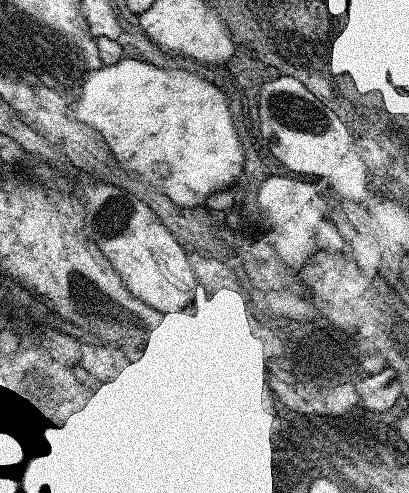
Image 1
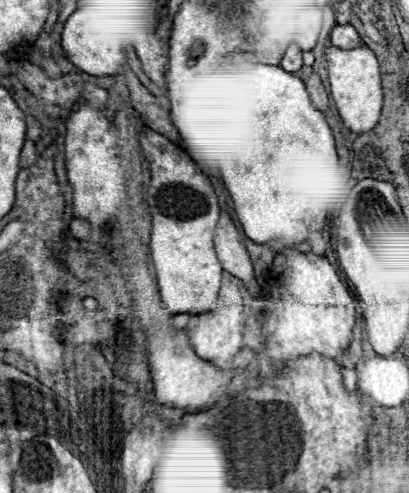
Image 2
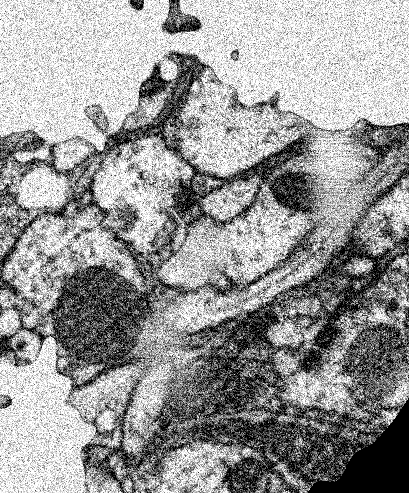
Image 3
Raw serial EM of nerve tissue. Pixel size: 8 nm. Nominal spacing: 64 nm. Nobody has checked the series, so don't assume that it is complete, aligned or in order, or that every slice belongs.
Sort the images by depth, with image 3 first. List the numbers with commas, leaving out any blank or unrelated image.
3, 2, 1

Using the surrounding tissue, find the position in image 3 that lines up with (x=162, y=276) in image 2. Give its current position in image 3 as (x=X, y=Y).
(x=266, y=264)

